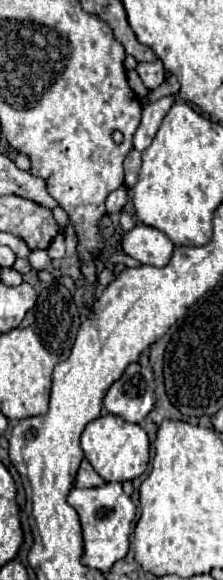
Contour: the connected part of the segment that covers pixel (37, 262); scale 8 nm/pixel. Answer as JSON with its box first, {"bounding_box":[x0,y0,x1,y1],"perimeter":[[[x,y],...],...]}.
{"bounding_box":[30,249,54,271],"perimeter":[[[36,249],[36,251],[32,251],[30,253],[30,265],[32,265],[32,269],[36,269],[36,271],[52,271],[54,267],[52,267],[52,259],[48,257],[48,253],[46,251],[40,251],[40,249]]]}

